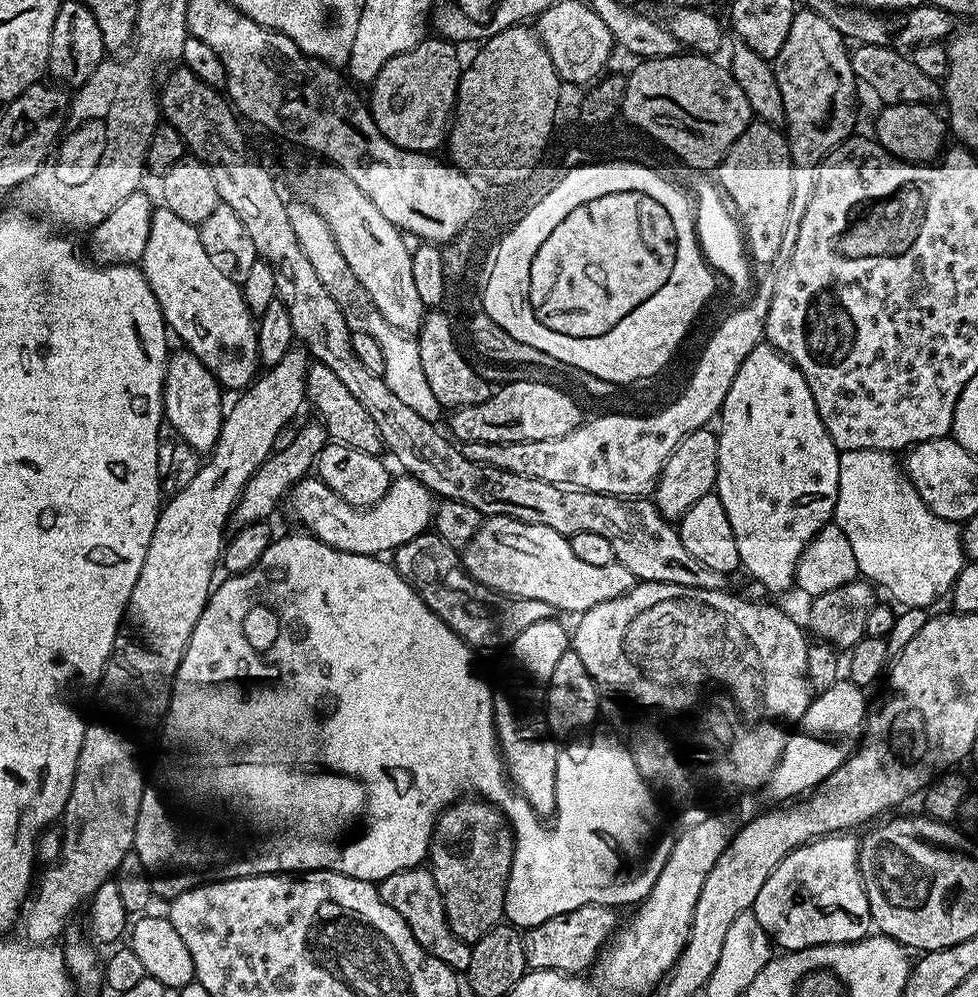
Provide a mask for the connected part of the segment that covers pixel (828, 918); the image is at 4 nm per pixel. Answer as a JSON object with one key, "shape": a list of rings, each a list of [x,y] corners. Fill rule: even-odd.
{"shape":[[[852,834],[822,836],[794,849],[766,878],[766,886],[758,890],[758,898],[750,911],[768,931],[769,937],[781,949],[796,952],[815,944],[853,944],[873,931],[870,902],[866,898],[864,879],[860,876],[860,840]]]}

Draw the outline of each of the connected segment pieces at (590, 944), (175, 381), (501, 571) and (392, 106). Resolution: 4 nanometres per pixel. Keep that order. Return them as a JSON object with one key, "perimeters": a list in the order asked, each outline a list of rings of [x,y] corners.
{"perimeters":[[[[587,904],[578,906],[578,910],[570,910],[566,914],[546,918],[546,922],[527,929],[523,933],[523,938],[528,968],[554,970],[565,974],[587,973],[587,968],[592,963],[592,967],[597,963],[602,949],[613,939],[617,931],[616,912],[615,907],[607,904]]],[[[173,351],[164,372],[164,418],[167,427],[177,432],[179,439],[199,454],[207,454],[216,445],[224,421],[226,400],[220,397],[222,387],[214,373],[194,353]]],[[[493,516],[481,523],[474,538],[462,549],[462,567],[487,588],[507,596],[550,602],[557,613],[585,612],[598,606],[598,602],[610,602],[610,598],[626,594],[634,583],[630,570],[621,564],[593,566],[581,562],[570,550],[569,537],[558,534],[558,530],[505,516]]],[[[425,38],[420,41],[418,46],[390,58],[382,70],[372,79],[370,91],[372,97],[367,97],[366,103],[372,110],[372,117],[390,142],[394,146],[402,146],[411,152],[435,153],[436,147],[445,143],[446,137],[450,131],[450,121],[454,115],[456,106],[456,91],[460,85],[460,73],[462,71],[462,60],[456,53],[457,45],[451,40],[443,38]]]]}

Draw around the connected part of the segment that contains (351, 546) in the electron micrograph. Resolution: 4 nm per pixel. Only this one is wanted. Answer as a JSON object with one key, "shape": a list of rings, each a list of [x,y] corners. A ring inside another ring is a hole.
{"shape":[[[315,474],[305,476],[292,487],[287,504],[303,531],[317,536],[322,542],[338,550],[363,556],[395,553],[396,549],[410,542],[410,538],[429,531],[434,520],[434,493],[407,474],[400,474],[397,480],[395,477],[389,483],[383,498],[369,508],[356,508],[346,502]]]}

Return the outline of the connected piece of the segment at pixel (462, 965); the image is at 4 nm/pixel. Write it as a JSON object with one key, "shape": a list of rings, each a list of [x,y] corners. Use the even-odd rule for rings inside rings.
{"shape":[[[427,867],[398,870],[390,874],[390,878],[379,881],[380,897],[386,906],[394,906],[398,914],[402,914],[402,922],[410,926],[410,934],[414,934],[416,941],[424,947],[434,958],[446,962],[458,974],[467,973],[470,966],[472,945],[467,944],[462,938],[450,930],[450,922],[446,918],[446,910],[442,906],[442,894],[438,890],[438,882],[434,882],[431,871]]]}

